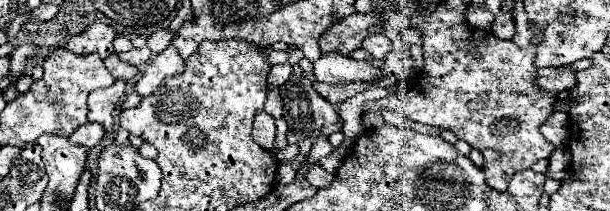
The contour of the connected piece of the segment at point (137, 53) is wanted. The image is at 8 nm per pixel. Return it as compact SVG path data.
M144 46L144 48L132 48L130 52L122 52L122 54L118 54L118 56L120 56L124 62L132 64L132 66L140 66L142 62L146 64L146 62L150 60L152 52L150 52L148 46Z

